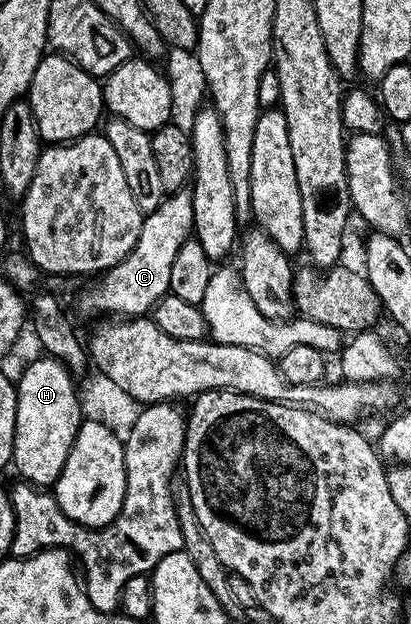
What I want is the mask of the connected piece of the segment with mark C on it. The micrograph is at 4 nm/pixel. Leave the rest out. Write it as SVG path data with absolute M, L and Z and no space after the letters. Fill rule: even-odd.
M182 189L172 192L152 213L144 216L139 229L139 241L127 253L123 262L115 264L89 288L82 290L77 307L83 314L97 315L103 311L109 317L145 317L160 299L170 294L171 265L179 249L193 235L193 193Z

